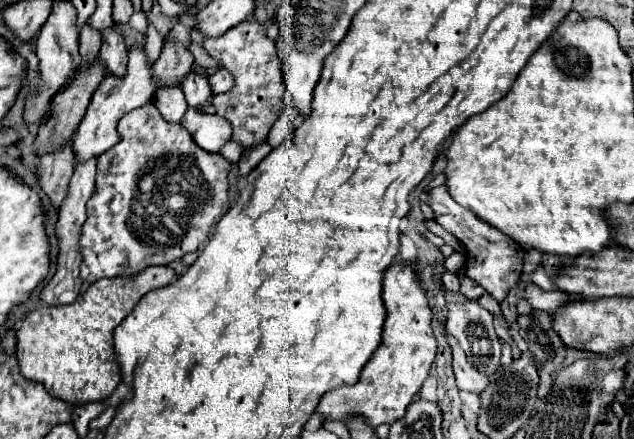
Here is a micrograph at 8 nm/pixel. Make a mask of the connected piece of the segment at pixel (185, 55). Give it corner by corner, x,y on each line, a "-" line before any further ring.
179,18
171,30
171,42
165,42
159,60
153,64
153,80
157,88
173,88
179,86
181,78
191,72
193,66
193,54
187,50
187,44
191,42
193,28
187,28
183,24
183,18

